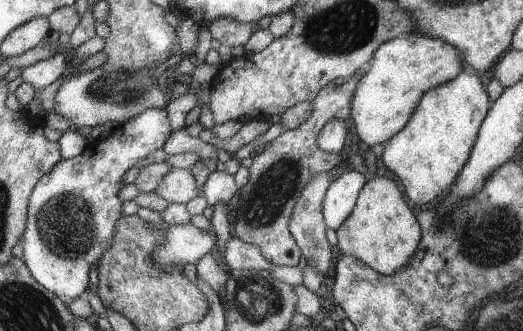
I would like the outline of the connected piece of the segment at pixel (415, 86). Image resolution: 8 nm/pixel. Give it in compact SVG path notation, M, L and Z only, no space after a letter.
M408 33L386 41L374 53L370 63L372 65L362 75L350 103L350 119L354 123L356 135L368 147L374 147L376 143L388 143L406 127L424 93L438 85L454 81L454 77L458 77L466 69L460 49L448 45L444 39L432 39L422 33Z

